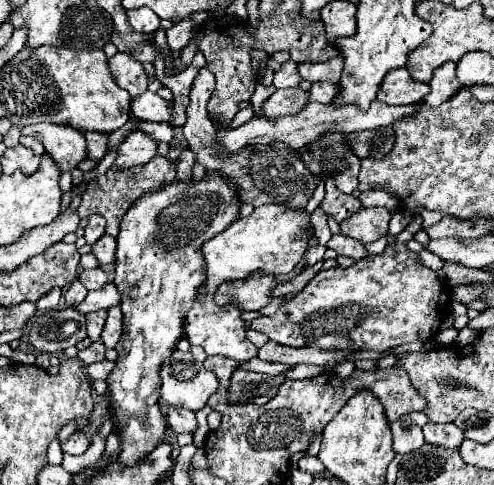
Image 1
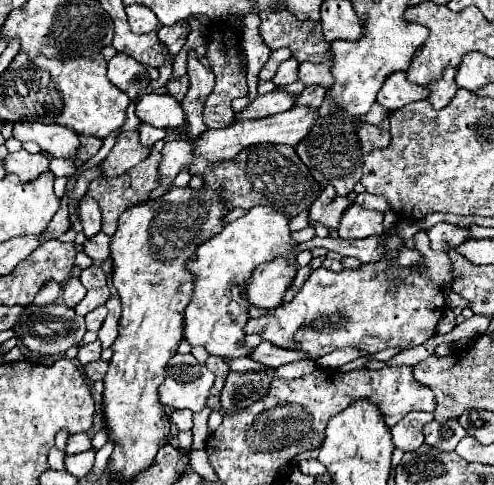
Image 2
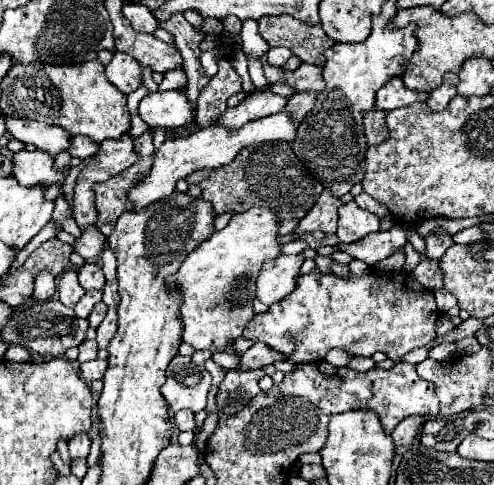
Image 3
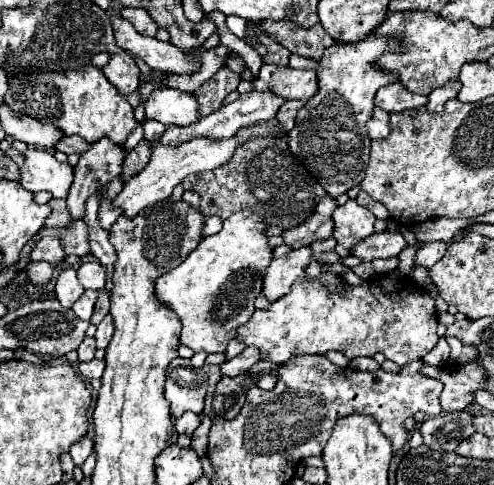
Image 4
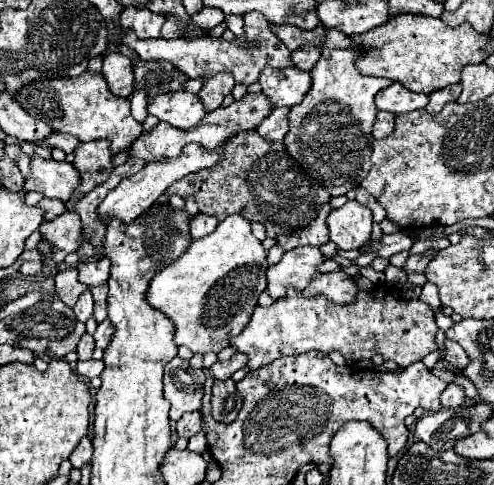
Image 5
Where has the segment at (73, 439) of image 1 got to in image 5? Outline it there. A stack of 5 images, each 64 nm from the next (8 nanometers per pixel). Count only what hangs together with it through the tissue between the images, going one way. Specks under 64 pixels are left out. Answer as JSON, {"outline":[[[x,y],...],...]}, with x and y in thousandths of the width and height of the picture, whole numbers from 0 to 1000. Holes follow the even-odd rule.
{"outline":[[[174,899],[174,903],[162,907],[162,915],[154,920],[154,928],[146,932],[142,953],[146,953],[150,965],[166,965],[170,957],[182,953],[182,940],[186,940],[186,911],[182,911],[182,903]]]}

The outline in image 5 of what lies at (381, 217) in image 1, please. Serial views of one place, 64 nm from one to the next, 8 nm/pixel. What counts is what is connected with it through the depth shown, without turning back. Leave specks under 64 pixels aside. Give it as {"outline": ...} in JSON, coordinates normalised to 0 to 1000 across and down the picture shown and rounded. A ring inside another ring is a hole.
{"outline":[[[709,412],[692,429],[672,433],[660,462],[668,474],[668,495],[688,515],[733,511],[749,495],[753,437],[721,412]]]}

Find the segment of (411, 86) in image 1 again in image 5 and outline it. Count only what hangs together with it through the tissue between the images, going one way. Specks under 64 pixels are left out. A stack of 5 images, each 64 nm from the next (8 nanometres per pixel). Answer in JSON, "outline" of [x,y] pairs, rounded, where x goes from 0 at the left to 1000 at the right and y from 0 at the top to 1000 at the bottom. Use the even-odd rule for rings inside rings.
{"outline":[[[794,169],[785,181],[777,181],[761,194],[765,227],[785,227],[785,231],[798,231],[798,235],[850,227],[862,214],[866,214],[862,194],[838,194],[826,181],[810,177],[810,169]]]}

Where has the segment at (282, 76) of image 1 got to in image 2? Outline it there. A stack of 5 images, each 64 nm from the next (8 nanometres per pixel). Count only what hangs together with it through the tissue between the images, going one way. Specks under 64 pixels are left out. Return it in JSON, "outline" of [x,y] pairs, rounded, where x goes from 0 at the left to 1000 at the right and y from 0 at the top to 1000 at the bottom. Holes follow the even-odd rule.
{"outline":[[[587,120],[583,128],[571,128],[559,157],[551,161],[551,169],[563,177],[563,173],[587,173],[587,169],[599,169],[599,140],[603,140],[603,128],[595,120]]]}

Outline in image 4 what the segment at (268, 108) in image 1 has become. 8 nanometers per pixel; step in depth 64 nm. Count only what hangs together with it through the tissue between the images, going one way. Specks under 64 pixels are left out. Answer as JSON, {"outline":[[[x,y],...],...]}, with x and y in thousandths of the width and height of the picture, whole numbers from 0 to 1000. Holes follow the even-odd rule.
{"outline":[[[502,190],[502,194],[490,194],[478,210],[470,214],[457,214],[449,223],[441,223],[437,231],[421,235],[421,239],[409,239],[397,256],[385,256],[381,264],[348,264],[348,260],[336,260],[332,276],[324,280],[320,293],[300,293],[304,309],[320,305],[320,301],[364,301],[389,285],[425,285],[433,293],[449,293],[449,289],[462,289],[470,280],[482,276],[486,264],[498,264],[498,260],[518,260],[526,252],[538,252],[538,247],[551,247],[555,235],[563,231],[563,223],[571,219],[575,210],[563,202],[563,198],[551,198],[551,190]]]}

